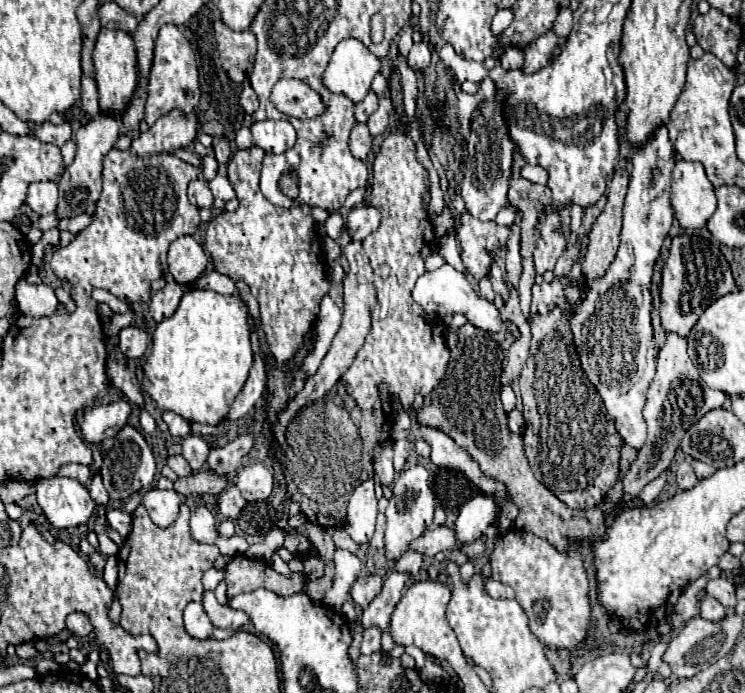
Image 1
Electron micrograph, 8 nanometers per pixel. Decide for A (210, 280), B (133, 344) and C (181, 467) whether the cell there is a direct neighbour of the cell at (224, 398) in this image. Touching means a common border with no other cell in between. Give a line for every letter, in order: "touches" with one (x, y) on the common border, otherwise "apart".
A: touches (216, 292)
B: touches (148, 349)
C: apart

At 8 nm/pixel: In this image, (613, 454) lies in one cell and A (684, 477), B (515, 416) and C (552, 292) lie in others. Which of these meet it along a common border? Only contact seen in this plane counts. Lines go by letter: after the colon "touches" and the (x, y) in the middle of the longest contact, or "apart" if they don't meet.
A: apart
B: touches (524, 421)
C: touches (550, 308)

